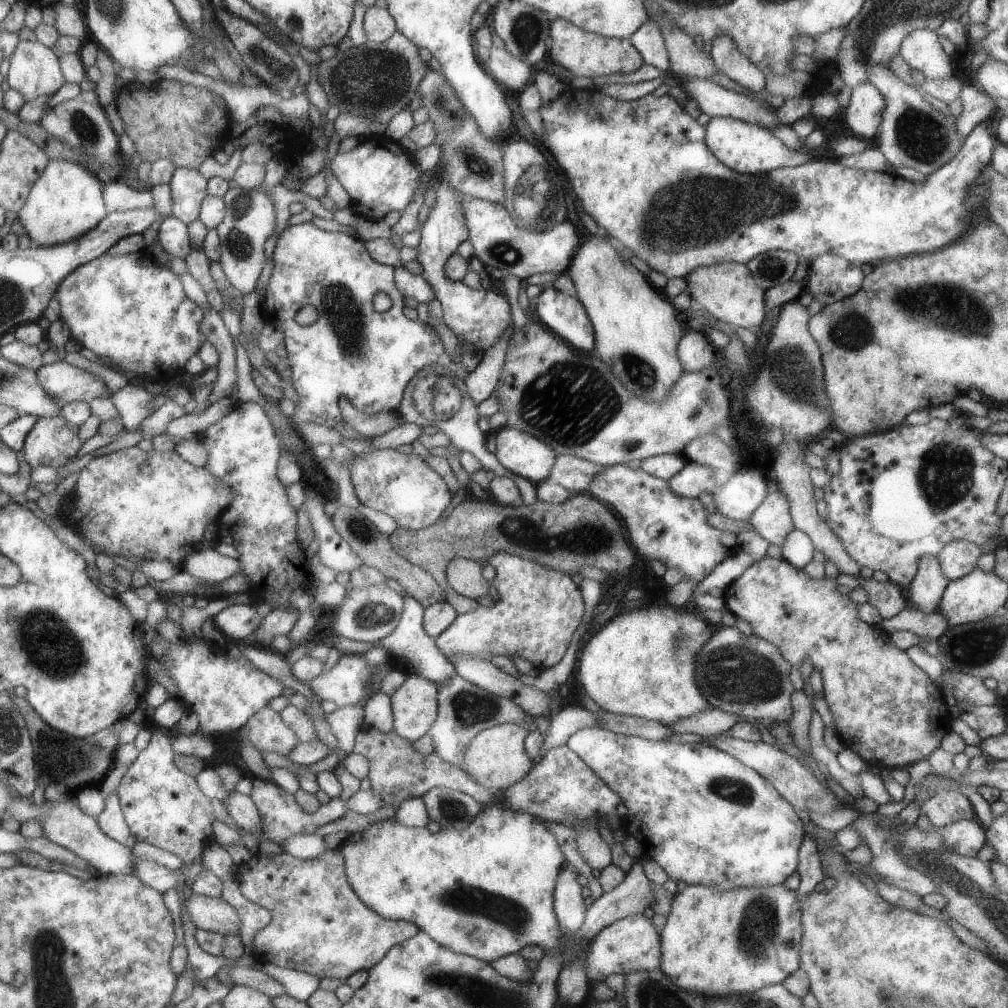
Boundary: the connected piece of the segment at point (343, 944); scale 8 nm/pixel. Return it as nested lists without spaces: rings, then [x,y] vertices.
[[[337,848],[327,849],[323,854],[307,860],[298,859],[289,853],[270,856],[252,851],[240,858],[234,879],[247,900],[270,912],[269,924],[255,933],[255,959],[315,975],[320,980],[329,977],[344,981],[360,970],[368,971],[391,947],[420,931],[416,924],[383,918],[363,904],[347,882],[343,857]]]

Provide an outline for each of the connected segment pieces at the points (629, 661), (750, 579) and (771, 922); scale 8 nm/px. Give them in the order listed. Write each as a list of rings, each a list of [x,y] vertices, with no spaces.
[[[654,602],[645,608],[631,609],[631,612],[617,613],[588,637],[579,653],[576,683],[603,711],[657,721],[667,726],[674,720],[711,707],[694,681],[695,654],[718,626],[703,619],[693,607],[689,610],[676,609],[661,602]]]
[[[765,556],[749,565],[731,584],[724,589],[724,606],[736,618],[745,620],[749,624],[752,634],[770,642],[781,653],[781,656],[791,665],[800,666],[803,659],[808,659],[814,672],[817,672],[822,678],[822,697],[828,704],[832,712],[832,719],[836,726],[835,732],[839,734],[840,740],[845,747],[851,748],[853,752],[866,760],[870,767],[875,766],[878,769],[903,768],[917,762],[919,759],[926,759],[932,750],[939,747],[939,741],[943,735],[949,732],[951,718],[949,716],[948,706],[945,704],[942,690],[919,668],[915,666],[904,650],[897,648],[891,640],[890,634],[884,631],[878,625],[870,625],[863,622],[858,617],[857,603],[854,603],[847,595],[841,595],[837,591],[837,582],[829,576],[823,578],[813,578],[803,572],[802,568],[795,568],[792,564],[782,559],[772,559]]]
[[[782,884],[770,887],[739,887],[728,891],[715,891],[705,885],[687,885],[681,892],[674,893],[673,896],[670,913],[666,916],[666,923],[659,934],[661,943],[661,964],[659,969],[667,977],[667,980],[670,980],[677,988],[701,998],[752,993],[764,986],[782,983],[787,976],[799,968],[799,947],[802,937],[800,908],[796,899],[797,894]]]

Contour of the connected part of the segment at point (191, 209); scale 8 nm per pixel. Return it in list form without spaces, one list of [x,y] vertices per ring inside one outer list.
[[[175,167],[168,180],[172,196],[171,216],[185,224],[198,219],[200,202],[206,195],[206,180],[197,169]]]

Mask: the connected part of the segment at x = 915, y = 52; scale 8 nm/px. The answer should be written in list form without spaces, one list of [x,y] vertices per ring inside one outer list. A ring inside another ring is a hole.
[[[915,29],[900,40],[899,56],[910,70],[919,70],[927,79],[946,79],[953,74],[953,62],[939,45],[936,31]]]

